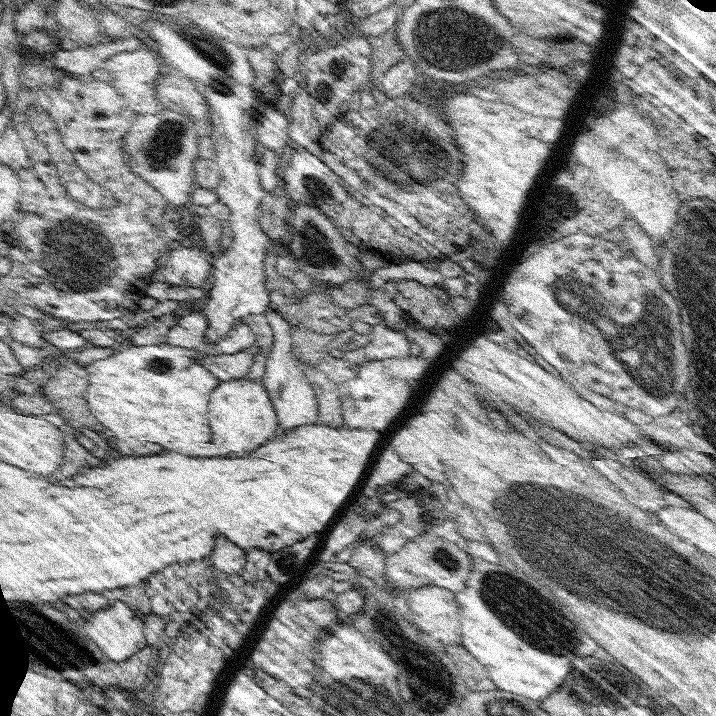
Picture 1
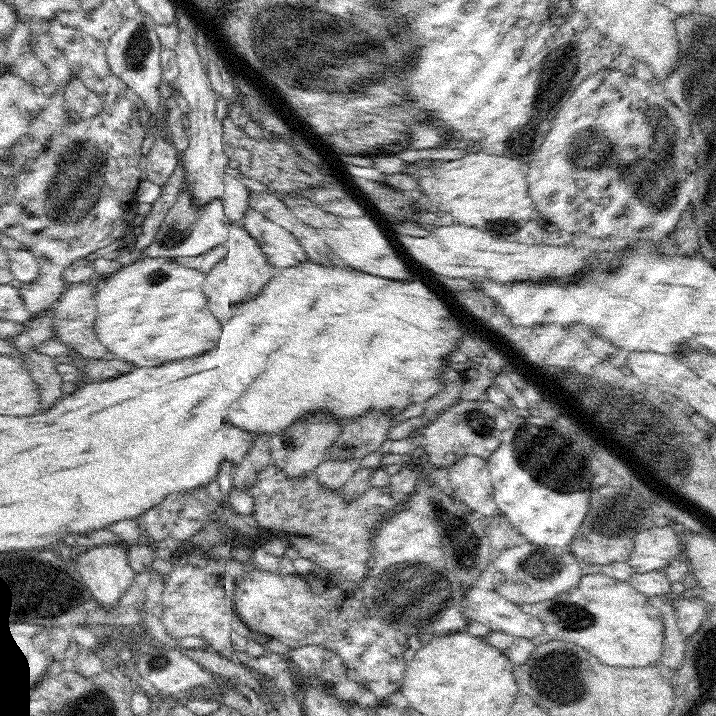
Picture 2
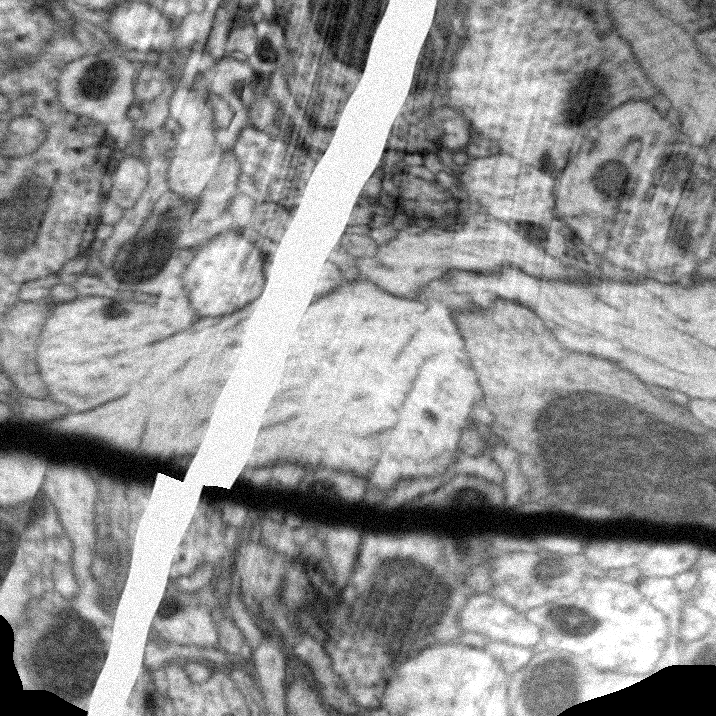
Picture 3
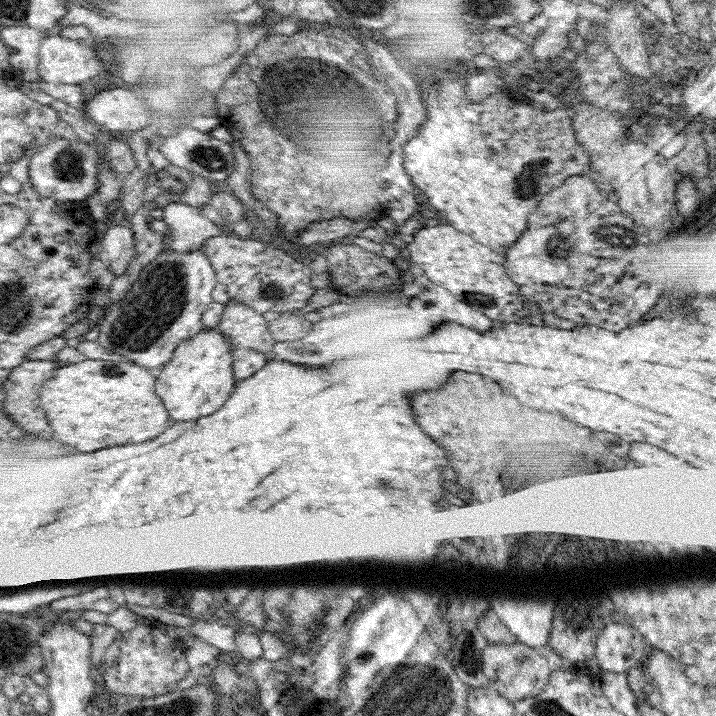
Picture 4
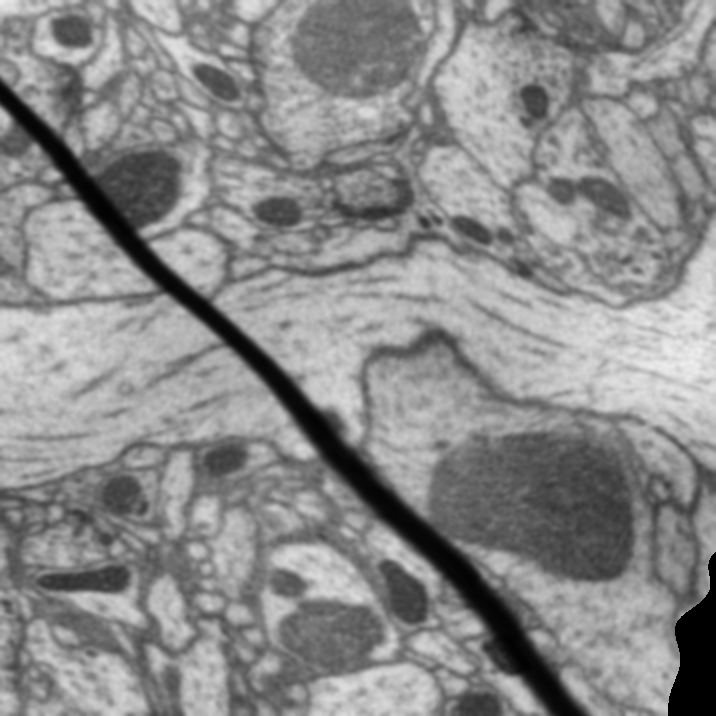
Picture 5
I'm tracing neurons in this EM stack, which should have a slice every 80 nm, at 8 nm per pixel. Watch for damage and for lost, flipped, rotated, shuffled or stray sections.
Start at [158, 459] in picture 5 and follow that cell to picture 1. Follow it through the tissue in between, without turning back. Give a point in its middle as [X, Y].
[231, 558]

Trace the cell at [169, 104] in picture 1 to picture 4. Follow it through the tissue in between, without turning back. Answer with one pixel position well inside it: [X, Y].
[116, 110]

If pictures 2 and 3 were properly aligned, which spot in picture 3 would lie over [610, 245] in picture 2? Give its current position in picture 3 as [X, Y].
[638, 282]

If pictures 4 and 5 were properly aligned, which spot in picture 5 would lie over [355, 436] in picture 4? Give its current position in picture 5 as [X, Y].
[310, 362]

